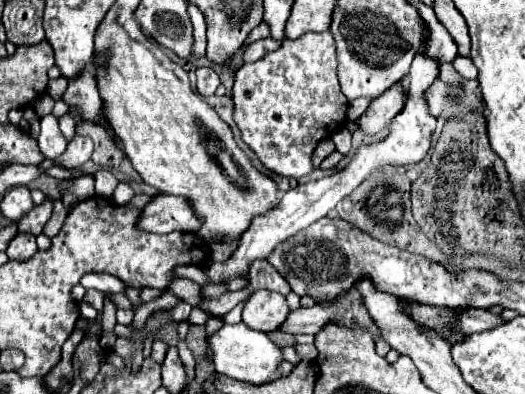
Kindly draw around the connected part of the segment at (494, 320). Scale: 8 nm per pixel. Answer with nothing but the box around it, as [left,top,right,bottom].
[458,309,502,335]

